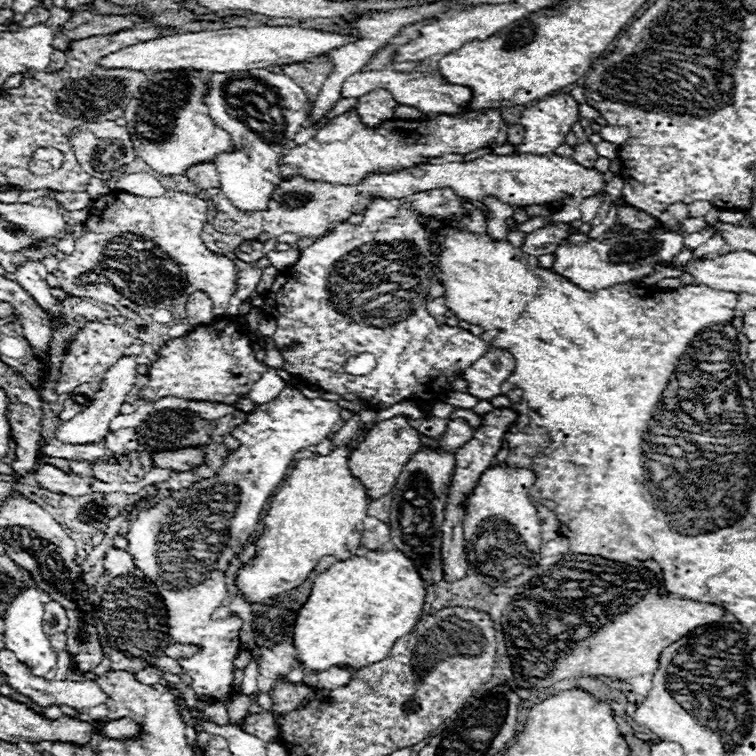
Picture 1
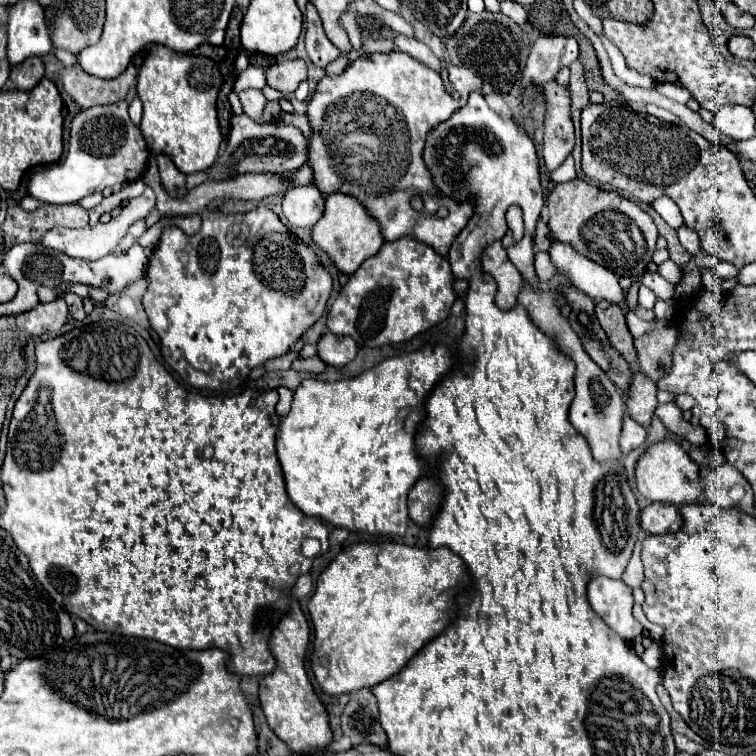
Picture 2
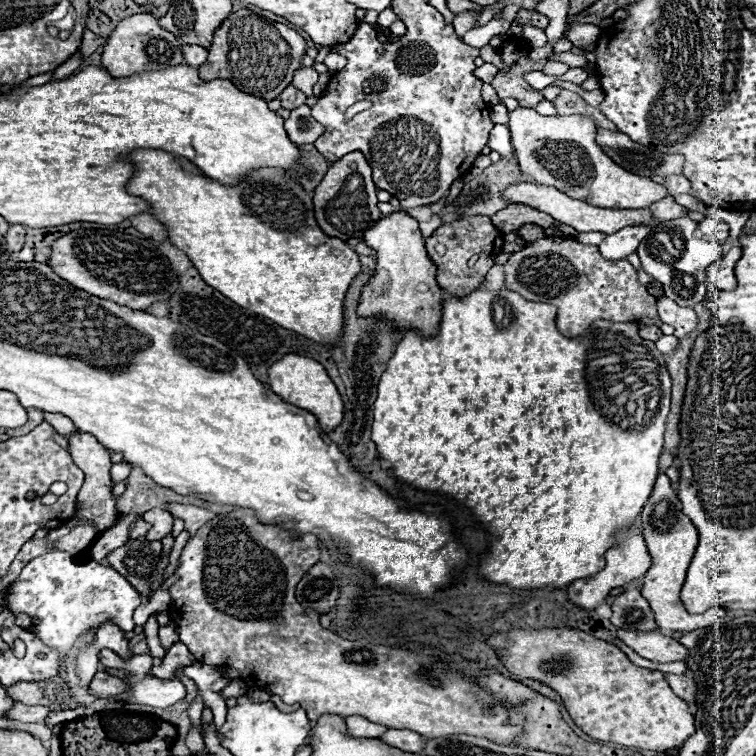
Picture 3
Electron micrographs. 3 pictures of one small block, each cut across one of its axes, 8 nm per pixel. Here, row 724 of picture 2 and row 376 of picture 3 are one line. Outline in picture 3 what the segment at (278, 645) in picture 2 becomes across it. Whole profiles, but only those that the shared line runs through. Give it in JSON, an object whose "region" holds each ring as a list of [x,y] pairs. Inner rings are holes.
{"region":[[[286,354],[282,360],[278,360],[270,372],[270,388],[288,404],[294,404],[298,408],[304,408],[308,412],[312,412],[318,418],[320,428],[328,434],[332,430],[336,430],[342,422],[344,416],[344,402],[334,386],[334,382],[330,380],[330,376],[326,374],[324,366],[312,358],[304,358],[298,354]]]}

